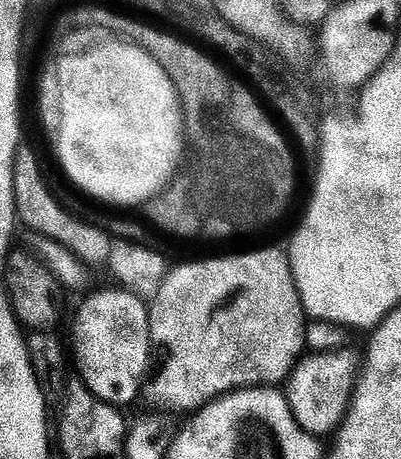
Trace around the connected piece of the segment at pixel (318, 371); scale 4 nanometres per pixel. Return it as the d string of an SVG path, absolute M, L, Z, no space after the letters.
M345 347L333 352L313 352L297 360L296 368L286 382L286 396L294 419L307 433L332 435L339 430L344 415L352 404L358 370L362 365L361 358L356 358L350 350L351 348Z

